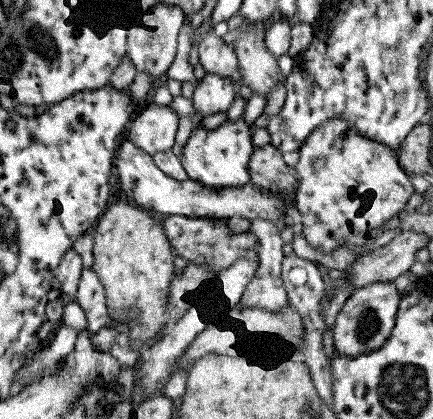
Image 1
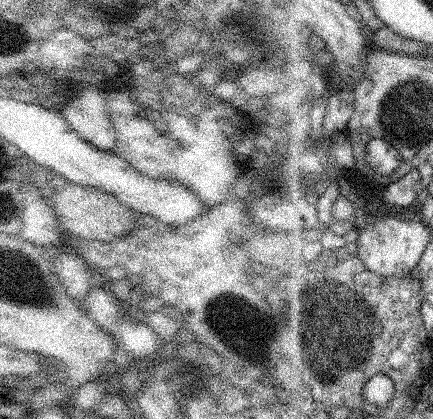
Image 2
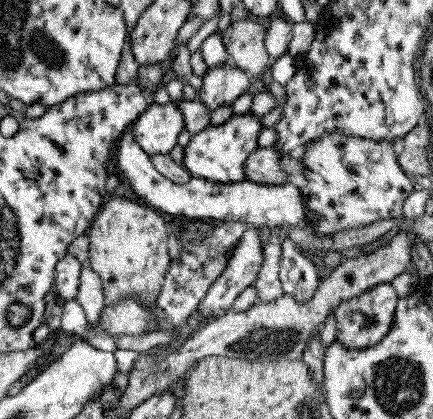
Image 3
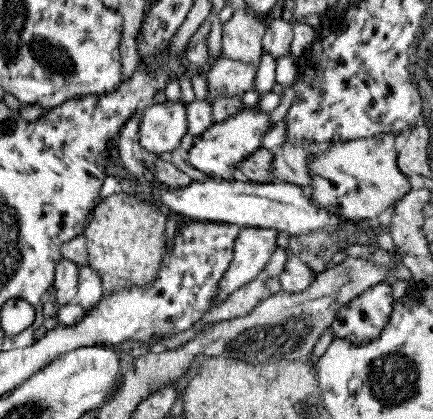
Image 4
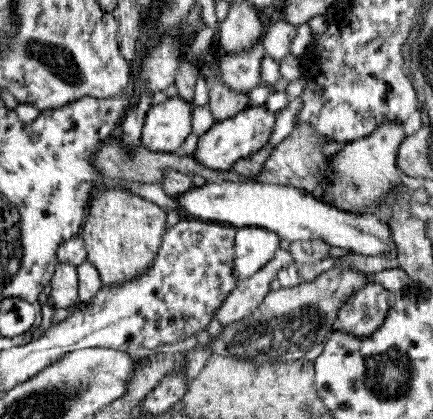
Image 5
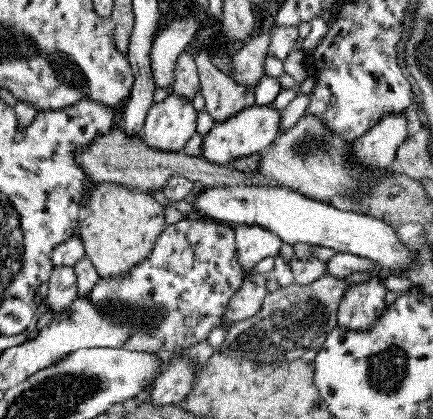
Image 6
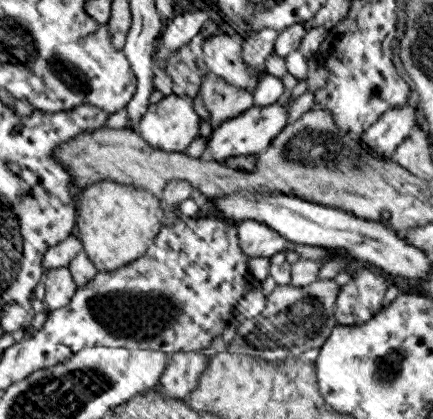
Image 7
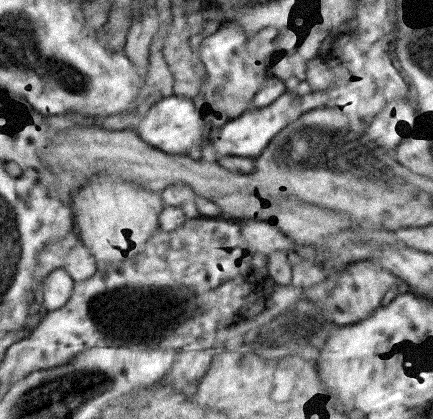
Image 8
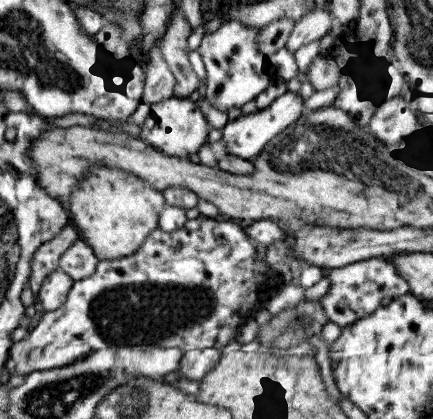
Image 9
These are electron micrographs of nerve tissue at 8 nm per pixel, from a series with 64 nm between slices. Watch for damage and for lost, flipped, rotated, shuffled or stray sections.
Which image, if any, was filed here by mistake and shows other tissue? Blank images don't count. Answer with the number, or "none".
2

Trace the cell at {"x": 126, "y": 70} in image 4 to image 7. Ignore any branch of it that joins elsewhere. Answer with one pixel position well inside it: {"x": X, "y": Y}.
{"x": 119, "y": 25}

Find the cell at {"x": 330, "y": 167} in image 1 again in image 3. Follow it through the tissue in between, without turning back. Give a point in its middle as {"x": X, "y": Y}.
{"x": 348, "y": 182}

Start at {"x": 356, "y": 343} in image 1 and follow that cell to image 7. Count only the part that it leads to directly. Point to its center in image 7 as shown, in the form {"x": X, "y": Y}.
{"x": 359, "y": 300}

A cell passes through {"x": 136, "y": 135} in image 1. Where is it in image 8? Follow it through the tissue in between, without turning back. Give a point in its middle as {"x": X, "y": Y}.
{"x": 173, "y": 125}

